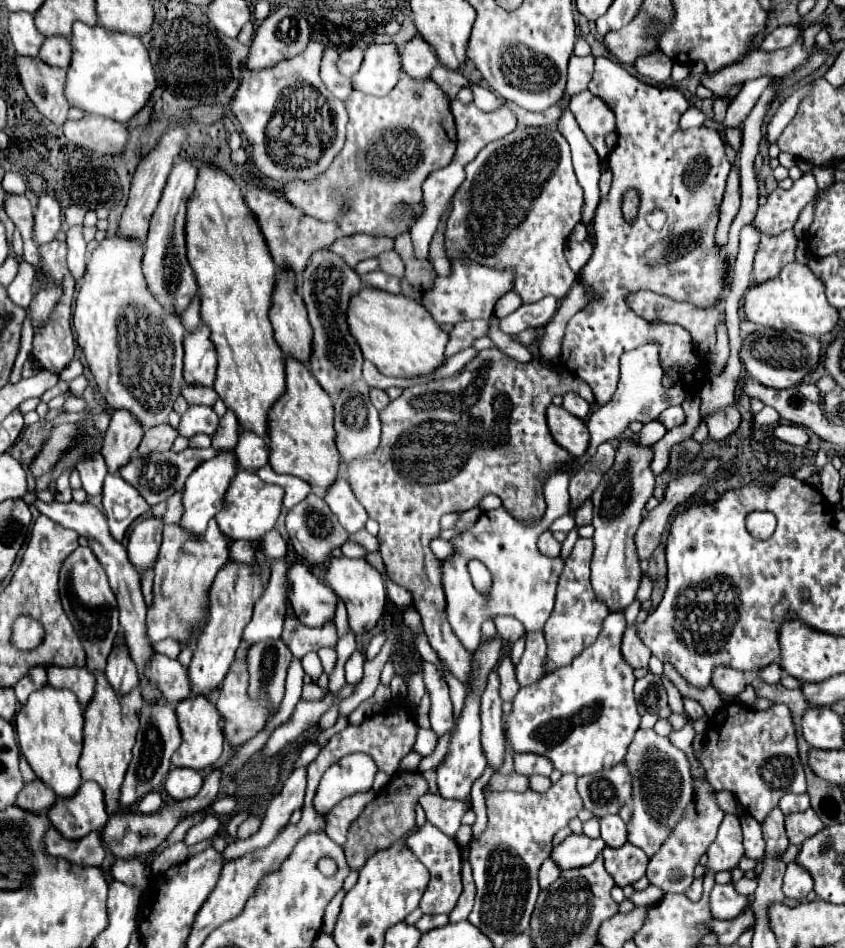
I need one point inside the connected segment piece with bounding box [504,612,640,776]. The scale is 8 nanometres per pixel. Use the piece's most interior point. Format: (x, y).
(582, 717)

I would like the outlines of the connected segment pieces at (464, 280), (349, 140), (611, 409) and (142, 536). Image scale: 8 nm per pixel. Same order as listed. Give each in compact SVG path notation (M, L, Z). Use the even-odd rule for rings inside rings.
M452 262L452 274L448 278L438 276L434 290L424 294L424 306L438 324L458 324L464 320L490 318L494 314L494 304L512 286L510 272L496 272L488 266L478 266L474 262Z
M400 70L396 86L382 98L366 96L366 94L350 94L344 102L346 110L350 114L348 132L346 132L346 144L342 152L334 158L334 162L328 166L326 172L318 174L312 180L290 180L284 186L284 196L294 206L302 208L308 216L318 218L322 222L336 222L340 224L342 232L346 236L350 234L372 234L372 236L388 236L398 238L404 232L410 232L412 224L416 222L416 216L404 216L400 212L400 206L414 206L422 200L422 184L424 180L444 166L448 166L456 154L458 146L458 134L456 134L456 122L450 110L450 98L446 92L432 80L432 78L410 78L404 70ZM414 92L420 94L420 98L414 96ZM380 128L386 132L380 136ZM410 130L446 130L446 136L410 136Z
M648 344L648 346L640 346L632 352L622 354L620 358L620 382L618 382L618 390L614 392L614 396L600 408L596 408L592 412L592 416L588 418L588 432L590 432L590 444L586 448L586 452L578 458L574 458L574 466L584 466L594 454L596 448L604 442L610 440L618 440L624 436L624 432L628 430L630 422L638 420L638 422L650 422L654 418L660 416L660 412L664 412L668 406L674 404L682 404L686 400L686 390L682 390L682 386L674 386L670 390L666 390L662 386L662 368L660 368L660 358L658 358L658 346Z
M154 516L148 520L142 520L134 526L130 538L128 538L128 560L134 564L136 572L142 576L146 570L154 568L154 562L158 558L158 548L162 542L162 522L158 522Z

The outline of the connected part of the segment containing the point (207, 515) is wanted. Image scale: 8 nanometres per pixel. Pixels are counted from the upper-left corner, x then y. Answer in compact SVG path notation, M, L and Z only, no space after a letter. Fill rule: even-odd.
M218 452L216 458L202 462L186 480L186 488L182 494L182 506L184 506L184 514L180 518L180 526L184 530L188 530L190 534L202 536L206 532L208 522L216 516L216 512L222 510L222 502L224 502L224 492L230 484L230 480L236 474L236 458L234 452Z

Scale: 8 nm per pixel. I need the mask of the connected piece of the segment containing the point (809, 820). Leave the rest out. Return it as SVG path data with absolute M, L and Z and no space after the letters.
M812 808L800 812L800 814L790 814L786 816L786 834L790 844L800 846L806 838L814 836L818 830L822 830L824 824L822 820L814 814Z

